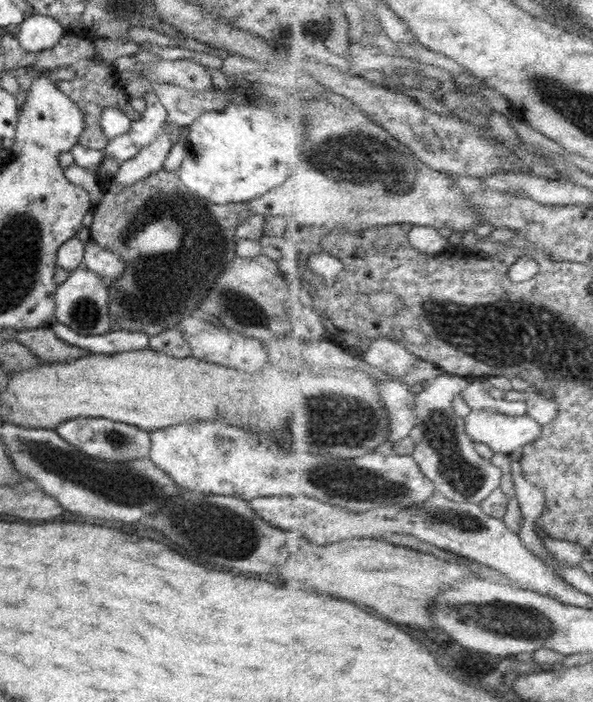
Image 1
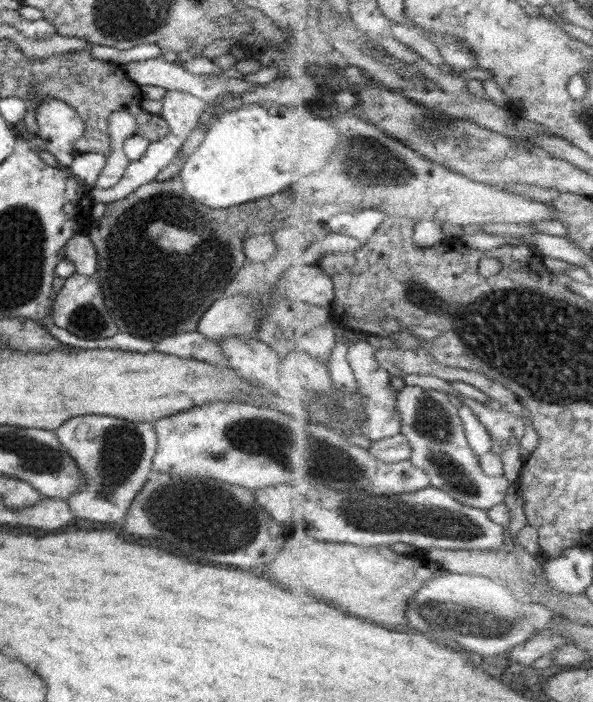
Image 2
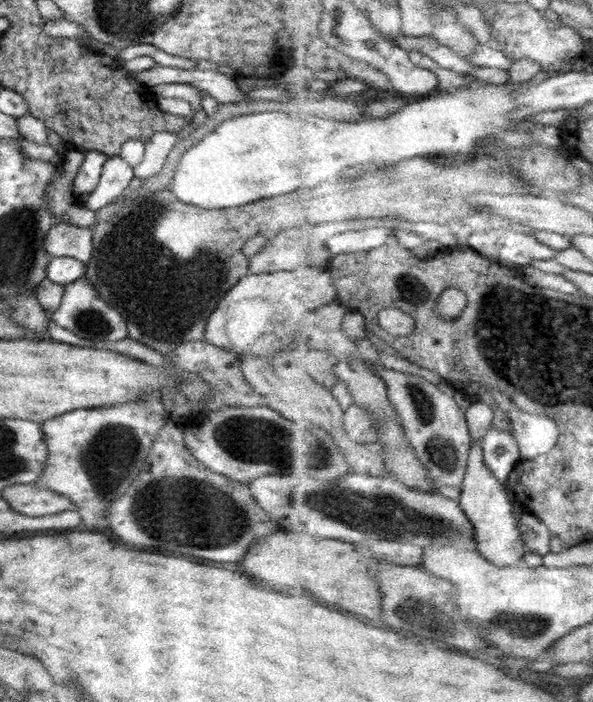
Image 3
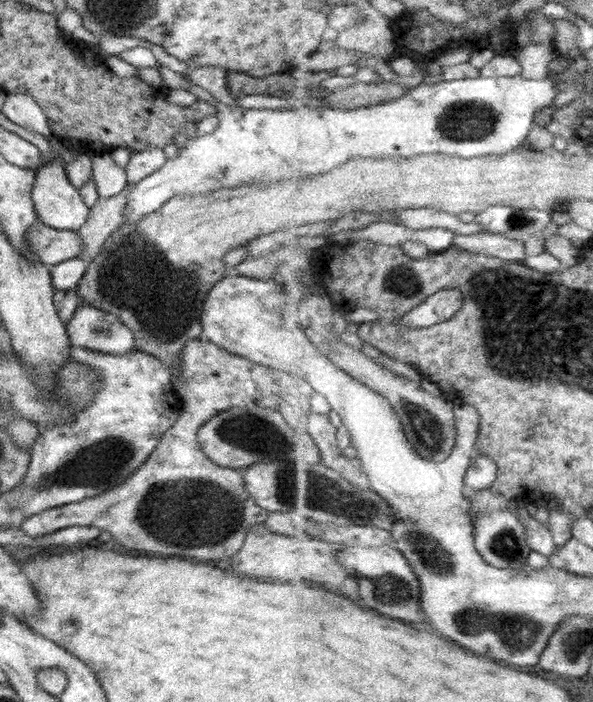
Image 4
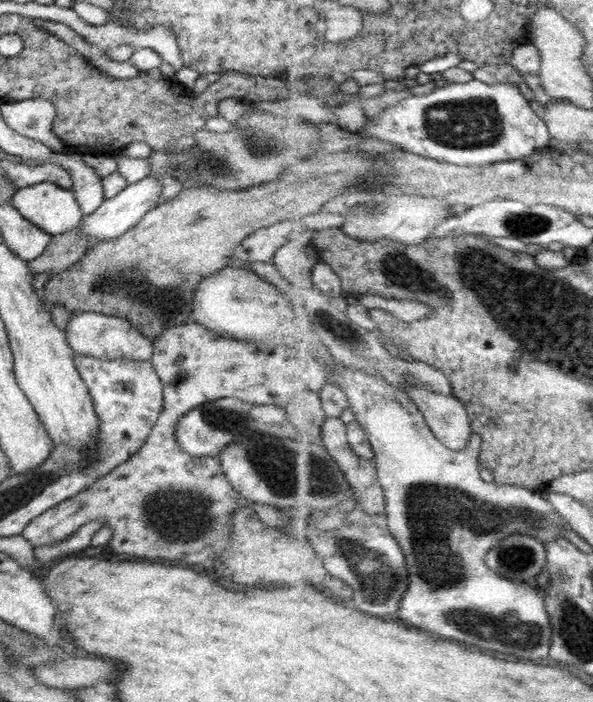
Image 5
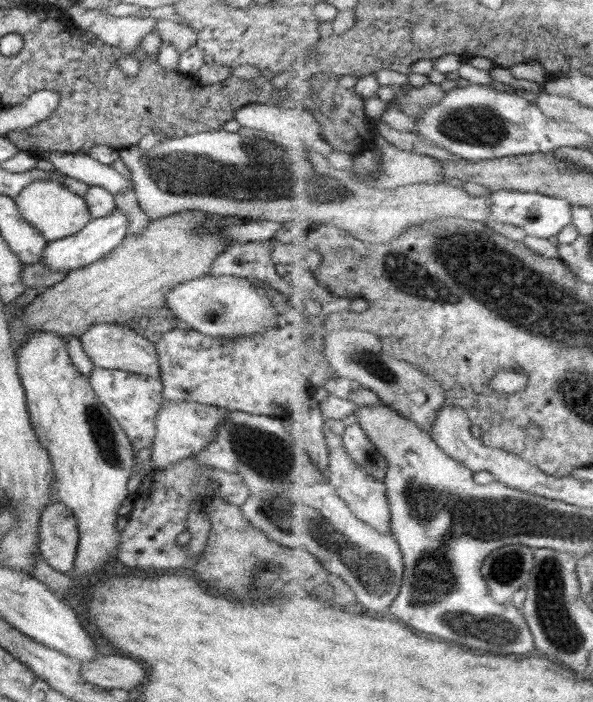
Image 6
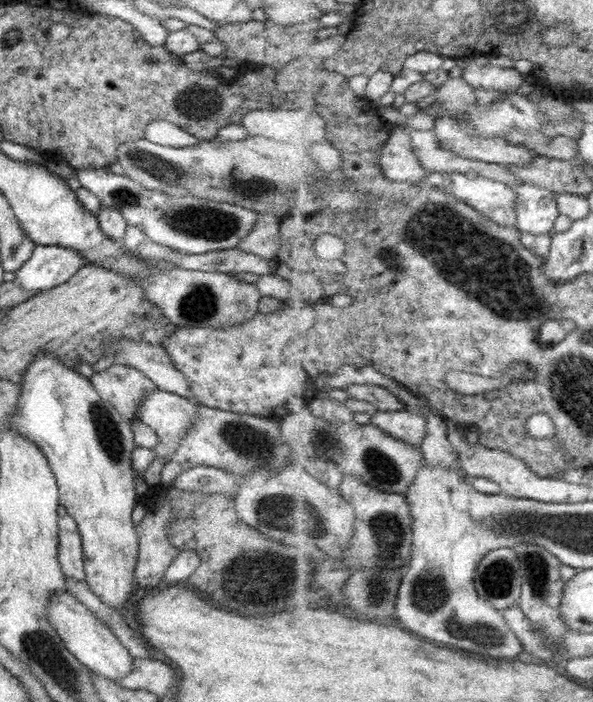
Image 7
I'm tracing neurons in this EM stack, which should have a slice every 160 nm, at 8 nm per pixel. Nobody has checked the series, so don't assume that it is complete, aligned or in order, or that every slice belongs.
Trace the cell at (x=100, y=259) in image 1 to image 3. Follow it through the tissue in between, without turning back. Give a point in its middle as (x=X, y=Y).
(x=63, y=240)

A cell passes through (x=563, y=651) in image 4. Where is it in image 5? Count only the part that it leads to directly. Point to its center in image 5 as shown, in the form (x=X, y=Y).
(x=588, y=633)

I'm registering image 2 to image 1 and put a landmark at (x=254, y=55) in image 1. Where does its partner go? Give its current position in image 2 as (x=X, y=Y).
(x=262, y=56)

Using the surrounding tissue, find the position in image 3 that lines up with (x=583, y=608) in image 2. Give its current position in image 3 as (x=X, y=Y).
(x=591, y=616)

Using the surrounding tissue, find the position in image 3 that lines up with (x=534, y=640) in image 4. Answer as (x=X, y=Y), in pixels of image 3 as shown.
(x=542, y=642)

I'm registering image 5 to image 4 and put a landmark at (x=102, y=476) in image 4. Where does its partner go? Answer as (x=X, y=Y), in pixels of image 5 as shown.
(x=102, y=471)

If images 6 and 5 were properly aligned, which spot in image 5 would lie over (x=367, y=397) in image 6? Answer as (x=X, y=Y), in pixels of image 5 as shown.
(x=374, y=394)

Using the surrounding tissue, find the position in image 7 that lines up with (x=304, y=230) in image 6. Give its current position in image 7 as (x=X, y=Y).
(x=303, y=228)

